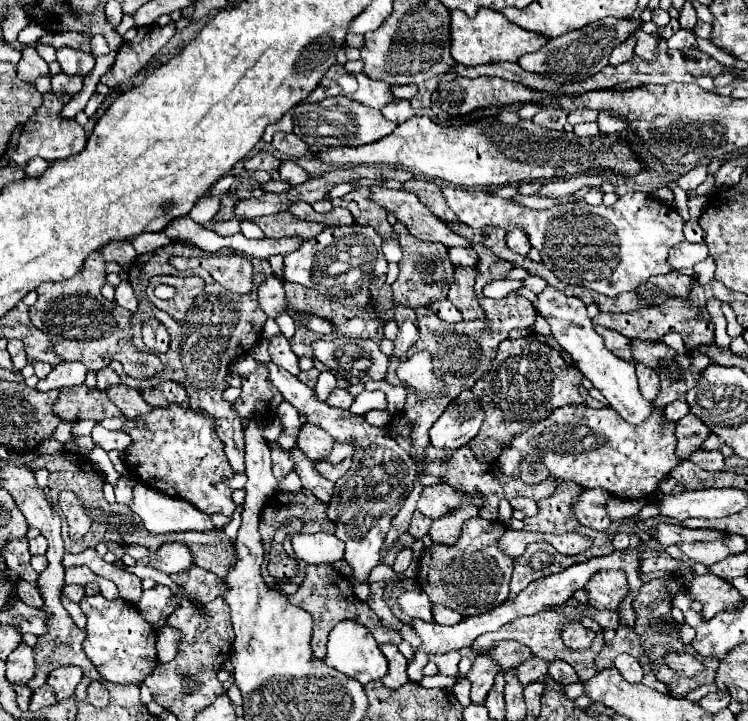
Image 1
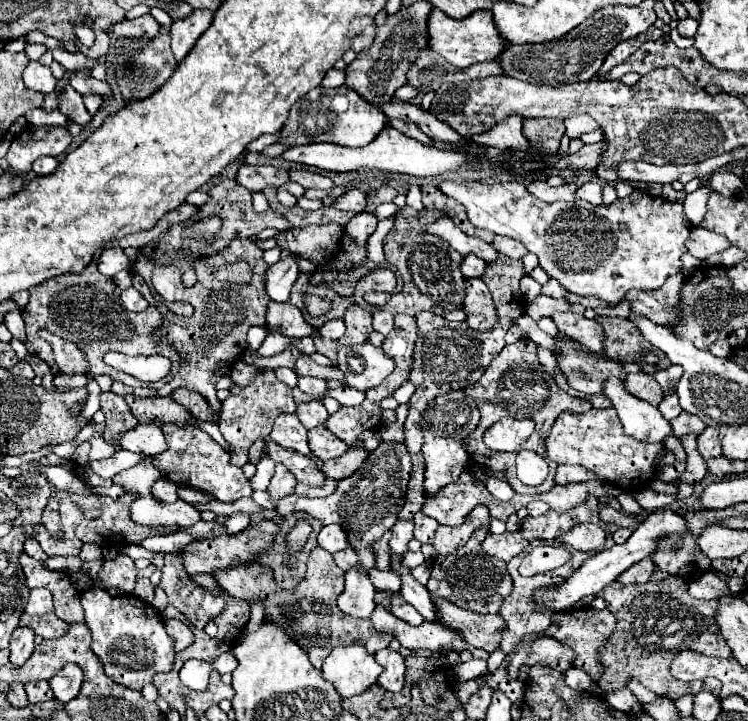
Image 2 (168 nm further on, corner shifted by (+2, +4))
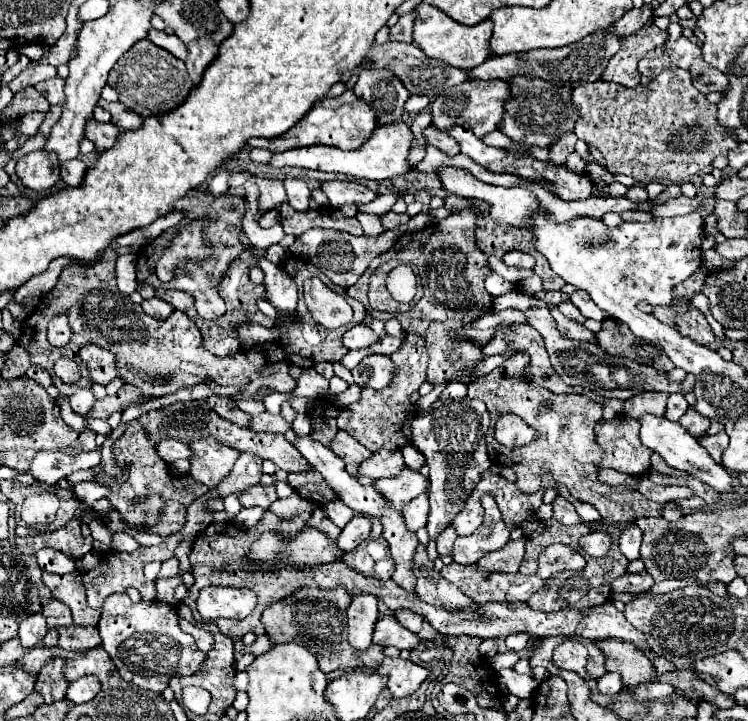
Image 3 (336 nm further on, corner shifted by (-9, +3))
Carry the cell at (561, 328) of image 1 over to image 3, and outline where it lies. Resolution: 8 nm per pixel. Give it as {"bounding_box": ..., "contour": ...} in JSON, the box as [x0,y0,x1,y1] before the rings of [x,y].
{"bounding_box":[640,413,732,493],"contour":[[[646,413],[644,417],[640,417],[640,441],[646,447],[650,447],[652,451],[656,451],[670,467],[682,469],[682,471],[694,475],[696,479],[700,479],[702,483],[708,483],[718,493],[732,491],[732,475],[722,465],[712,461],[710,453],[698,443],[696,437],[692,437],[686,429],[682,429],[680,423],[674,423],[666,417],[656,417],[656,415]]]}

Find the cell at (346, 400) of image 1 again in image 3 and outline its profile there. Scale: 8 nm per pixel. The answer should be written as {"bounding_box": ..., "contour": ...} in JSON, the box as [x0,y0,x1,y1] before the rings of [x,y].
{"bounding_box":[294,367,328,399],"contour":[[[308,367],[308,369],[302,369],[302,375],[298,377],[298,385],[296,385],[296,391],[294,395],[298,397],[314,397],[314,399],[322,399],[322,397],[328,397],[328,381],[318,375],[314,371],[314,367]]]}

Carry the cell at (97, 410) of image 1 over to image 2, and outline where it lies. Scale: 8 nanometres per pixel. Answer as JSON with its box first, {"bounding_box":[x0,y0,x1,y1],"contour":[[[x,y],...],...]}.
{"bounding_box":[101,392,137,448],"contour":[[[103,392],[101,394],[101,410],[105,414],[105,430],[103,430],[103,438],[107,444],[119,448],[119,438],[129,432],[131,428],[137,426],[135,416],[129,412],[127,402],[113,394],[113,392]]]}

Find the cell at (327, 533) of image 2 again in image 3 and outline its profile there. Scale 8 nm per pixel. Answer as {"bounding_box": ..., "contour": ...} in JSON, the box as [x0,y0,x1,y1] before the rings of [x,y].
{"bounding_box":[338,515,372,553],"contour":[[[356,515],[356,517],[342,529],[342,533],[338,535],[338,547],[340,547],[344,553],[356,549],[364,539],[368,539],[370,529],[372,529],[372,523],[370,523],[366,517]]]}

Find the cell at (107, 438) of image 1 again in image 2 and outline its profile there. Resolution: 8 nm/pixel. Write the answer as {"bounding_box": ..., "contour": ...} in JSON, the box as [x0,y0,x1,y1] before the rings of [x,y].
{"bounding_box":[121,424,167,456],"contour":[[[139,424],[121,436],[121,448],[141,456],[155,456],[167,448],[165,434],[157,424]]]}

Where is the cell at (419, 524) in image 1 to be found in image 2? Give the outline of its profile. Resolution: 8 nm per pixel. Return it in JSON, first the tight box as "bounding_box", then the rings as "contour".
{"bounding_box":[415,512,437,544],"contour":[[[423,512],[415,514],[415,538],[423,544],[433,544],[433,536],[437,530],[437,520],[425,516]]]}

